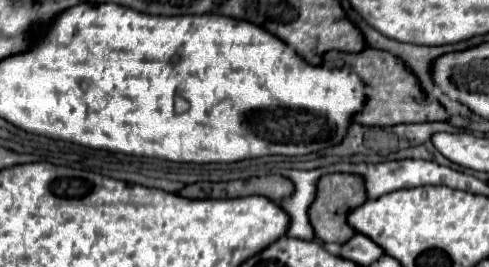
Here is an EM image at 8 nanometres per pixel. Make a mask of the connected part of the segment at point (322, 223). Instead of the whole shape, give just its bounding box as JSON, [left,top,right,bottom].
[308,174,368,244]

